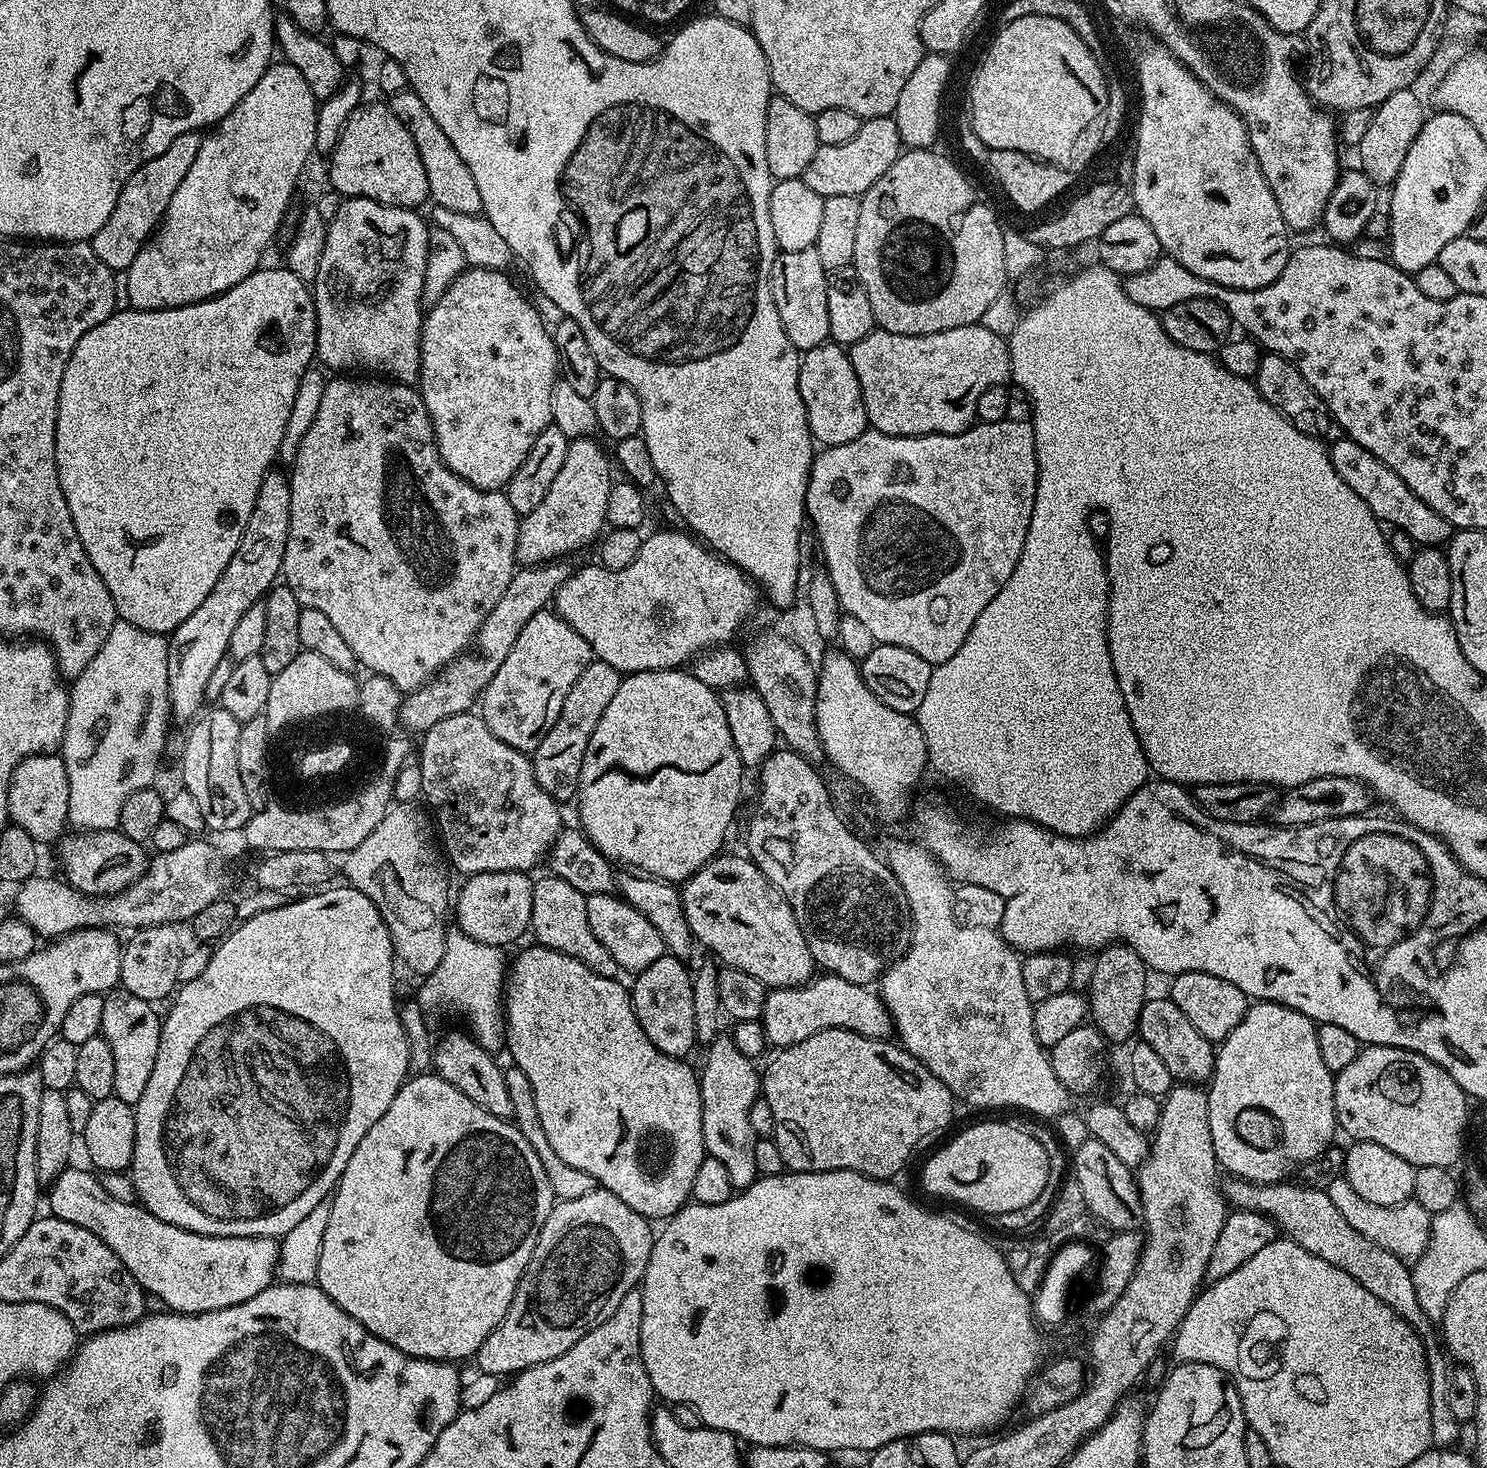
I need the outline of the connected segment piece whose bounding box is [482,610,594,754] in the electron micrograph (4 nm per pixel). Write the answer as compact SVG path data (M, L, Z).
M555 611L534 614L534 618L522 626L522 634L518 634L518 642L514 642L510 654L506 654L506 662L498 666L498 674L484 687L482 715L486 726L490 726L506 746L514 746L519 752L535 752L538 742L542 742L550 726L554 726L558 710L562 710L562 702L566 702L566 694L570 694L570 686L578 682L578 674L582 674L593 659L586 638Z

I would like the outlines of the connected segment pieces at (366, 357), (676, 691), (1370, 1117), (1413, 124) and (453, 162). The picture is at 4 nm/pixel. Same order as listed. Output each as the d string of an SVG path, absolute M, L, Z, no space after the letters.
M361 196L341 199L338 214L328 221L326 246L314 281L316 356L325 369L337 368L337 373L344 374L352 370L348 368L361 368L364 371L361 373L379 374L392 382L415 385L419 381L420 337L425 317L422 301L430 231L420 214L411 208L391 208Z
M663 668L657 672L634 672L621 679L610 706L606 706L598 726L594 726L594 734L590 734L590 746L586 746L586 758L582 758L580 784L574 797L574 805L580 811L578 824L592 845L607 860L637 872L645 872L648 876L657 876L660 880L683 882L723 849L720 847L724 844L724 835L727 834L728 827L736 816L736 807L740 804L740 783L743 782L744 775L746 769L740 762L734 738L730 738L730 726L726 726L724 705L717 689L706 686L706 682L698 682L698 678L694 678L688 670Z
M1374 1044L1361 1047L1358 1058L1346 1066L1346 1070L1334 1076L1334 1106L1336 1122L1341 1133L1353 1141L1365 1140L1378 1146L1386 1146L1390 1154L1406 1158L1415 1169L1422 1166L1442 1166L1452 1168L1460 1160L1464 1148L1464 1127L1470 1117L1463 1090L1434 1062L1422 1058L1422 1054Z
M1403 88L1390 98L1386 98L1381 104L1377 104L1372 117L1370 126L1366 126L1366 134L1362 134L1362 142L1358 147L1360 154L1359 171L1365 172L1377 186L1391 185L1398 173L1402 170L1402 162L1406 158L1406 150L1418 138L1426 119L1424 104L1420 101L1412 88Z
M411 90L393 92L387 97L388 108L410 130L410 138L414 138L414 146L418 146L418 158L422 158L422 170L426 170L426 182L428 183L428 200L435 207L446 210L458 210L458 214L483 213L482 194L478 194L478 185L474 183L474 174L470 174L470 166L462 162L458 150L446 138L442 126L432 115L426 106L422 106L422 98Z

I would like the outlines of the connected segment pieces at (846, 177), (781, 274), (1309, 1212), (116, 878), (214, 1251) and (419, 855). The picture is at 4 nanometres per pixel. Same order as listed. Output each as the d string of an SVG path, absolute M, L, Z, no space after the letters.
M870 116L861 123L858 134L854 134L850 142L842 142L842 146L820 145L802 178L819 196L850 194L861 197L874 186L874 182L878 182L878 178L882 178L882 174L886 174L886 170L890 170L890 166L894 166L901 151L895 119L892 116Z
M815 247L780 252L774 258L774 266L770 270L774 306L778 306L778 318L782 318L782 330L786 330L786 338L790 338L790 342L801 353L829 339L830 314L826 311L828 277L829 273L824 271Z
M1228 1178L1223 1181L1222 1191L1225 1201L1233 1209L1254 1210L1266 1214L1273 1220L1277 1229L1287 1239L1292 1240L1302 1250L1310 1250L1318 1258L1330 1262L1330 1266L1338 1266L1338 1270L1350 1274L1358 1286L1366 1286L1374 1298L1386 1302L1403 1320L1415 1330L1424 1341L1424 1353L1430 1374L1430 1434L1432 1444L1437 1448L1450 1448L1459 1445L1461 1421L1454 1418L1450 1410L1449 1399L1446 1398L1446 1382L1450 1371L1445 1349L1439 1335L1432 1333L1433 1321L1428 1318L1418 1304L1414 1292L1412 1269L1404 1264L1390 1250L1382 1250L1370 1238L1358 1234L1342 1213L1330 1202L1327 1191L1323 1188L1306 1188L1299 1182L1281 1182L1279 1184L1255 1184L1249 1180Z
M119 830L102 832L77 831L76 836L65 835L59 841L60 864L64 867L63 879L83 896L113 896L125 892L148 869L149 853L145 845L134 842L134 838L126 838Z
M65 1167L64 1171L58 1173L56 1180L47 1189L47 1211L66 1222L74 1222L74 1226L82 1226L82 1230L90 1230L90 1234L98 1234L102 1242L106 1242L106 1246L118 1254L122 1266L130 1270L145 1293L149 1297L157 1296L165 1309L186 1316L222 1310L226 1306L238 1306L254 1298L254 1294L266 1290L273 1283L280 1263L280 1246L273 1237L203 1236L178 1226L170 1226L170 1222L154 1218L154 1214L150 1214L139 1203L118 1202L118 1198L110 1198L110 1194L102 1190L99 1175L93 1174L87 1167L72 1167Z
M417 800L393 803L373 833L361 845L345 853L343 860L347 883L360 893L366 894L382 914L387 929L390 930L395 957L399 961L401 959L419 977L423 978L432 973L445 954L448 933L446 922L448 920L449 923L450 920L452 890L448 888L450 868L441 850L433 817L427 807Z

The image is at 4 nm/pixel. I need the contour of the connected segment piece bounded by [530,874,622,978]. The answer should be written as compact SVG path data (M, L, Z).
M544 874L541 880L537 879L532 886L534 894L534 906L532 907L531 935L536 935L535 943L542 948L558 950L562 954L570 954L570 958L578 958L590 970L594 970L599 976L621 975L618 962L614 962L614 954L594 938L594 930L590 930L590 921L586 919L586 902L588 897L583 896L570 882L562 882L560 876Z

